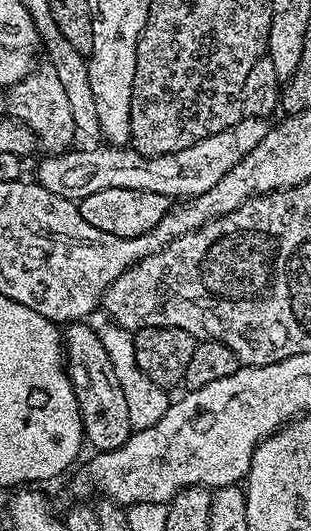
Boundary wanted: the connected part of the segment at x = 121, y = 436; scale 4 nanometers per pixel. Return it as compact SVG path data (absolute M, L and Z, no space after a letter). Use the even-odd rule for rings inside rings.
M77 321L75 323L69 323L63 328L62 331L62 350L64 353L64 362L66 364L66 370L68 372L68 380L70 385L74 389L74 397L76 398L76 405L80 410L80 424L84 427L84 437L85 440L90 444L93 443L93 448L96 451L113 451L118 449L123 445L124 442L132 435L133 429L130 425L130 409L126 409L126 396L122 394L122 385L118 385L118 377L114 377L114 365L110 365L110 357L106 354L106 349L102 346L102 341L100 340L100 332L94 326L87 327L89 324L84 321Z

